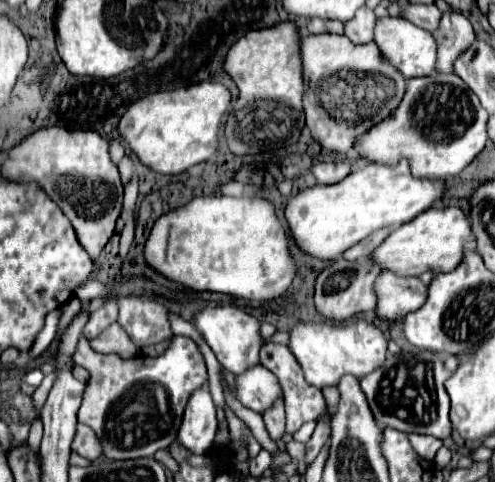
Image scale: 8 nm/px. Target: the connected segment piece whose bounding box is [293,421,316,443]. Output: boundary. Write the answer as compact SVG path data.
M316 421L308 422L303 425L304 426L302 426L297 432L293 434L293 439L295 441L306 443L310 439L316 427Z

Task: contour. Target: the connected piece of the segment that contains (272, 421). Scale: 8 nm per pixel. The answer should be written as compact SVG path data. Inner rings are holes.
M279 397L279 401L275 401L265 413L263 413L263 421L265 427L271 435L271 439L279 445L279 449L285 453L285 443L281 441L281 435L285 433L285 411L283 411L283 397Z

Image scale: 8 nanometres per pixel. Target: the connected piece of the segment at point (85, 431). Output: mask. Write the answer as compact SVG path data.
M77 423L77 433L73 437L71 449L75 453L79 453L81 457L91 459L91 461L101 455L101 447L99 447L99 441L97 441L95 433L87 425L83 425L83 423Z

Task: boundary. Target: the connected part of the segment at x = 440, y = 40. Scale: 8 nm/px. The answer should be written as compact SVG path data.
M443 11L439 27L433 31L433 37L437 41L437 71L441 73L451 73L453 71L453 61L463 53L475 39L473 27L469 19L459 11Z

